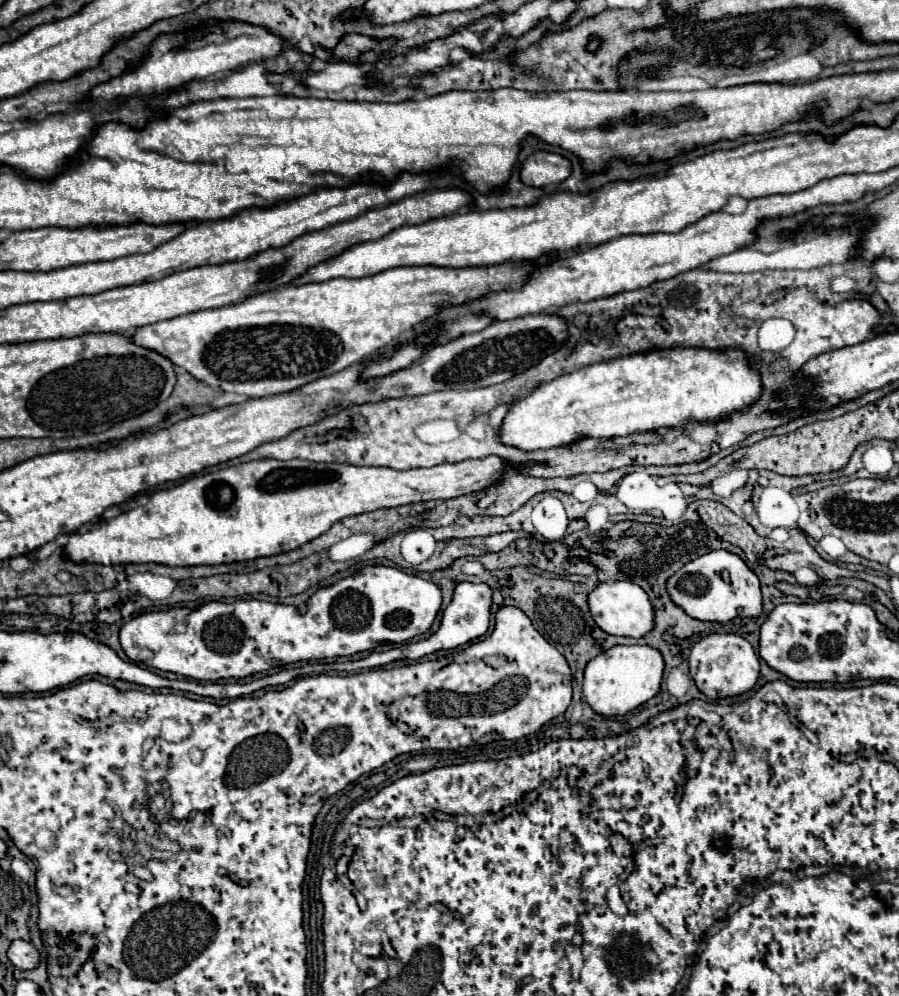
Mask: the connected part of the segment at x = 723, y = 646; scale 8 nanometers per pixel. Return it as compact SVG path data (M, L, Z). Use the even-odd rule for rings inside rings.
M712 633L700 639L688 657L690 675L696 687L710 699L742 695L750 691L760 675L760 661L752 645L736 633Z

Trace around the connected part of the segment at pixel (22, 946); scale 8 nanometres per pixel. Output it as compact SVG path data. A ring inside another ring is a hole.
M14 941L8 947L8 959L18 969L34 969L38 965L38 951L28 941Z

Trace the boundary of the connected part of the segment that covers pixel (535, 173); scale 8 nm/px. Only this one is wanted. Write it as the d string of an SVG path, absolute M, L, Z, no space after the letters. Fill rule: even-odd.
M536 151L530 155L520 171L520 177L526 185L546 187L564 181L570 175L570 161L558 153Z

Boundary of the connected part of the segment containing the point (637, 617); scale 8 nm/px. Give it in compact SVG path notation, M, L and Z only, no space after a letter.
M630 581L600 583L588 595L588 607L594 623L598 623L598 627L610 635L626 635L626 637L640 639L654 627L654 609L648 595L642 591L642 587Z

